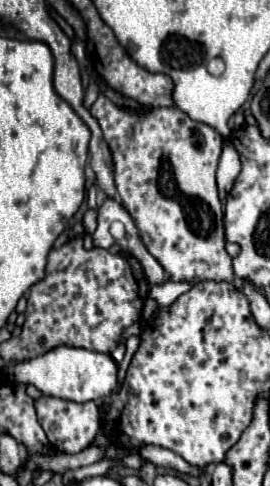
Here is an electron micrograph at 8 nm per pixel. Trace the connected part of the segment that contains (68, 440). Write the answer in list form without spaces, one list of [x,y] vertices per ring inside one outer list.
[[[41,395],[39,399],[35,399],[35,411],[37,411],[37,419],[49,439],[49,445],[61,453],[83,451],[85,447],[89,447],[93,443],[95,435],[101,429],[101,413],[99,413],[99,405],[95,401],[75,403],[75,401]]]

